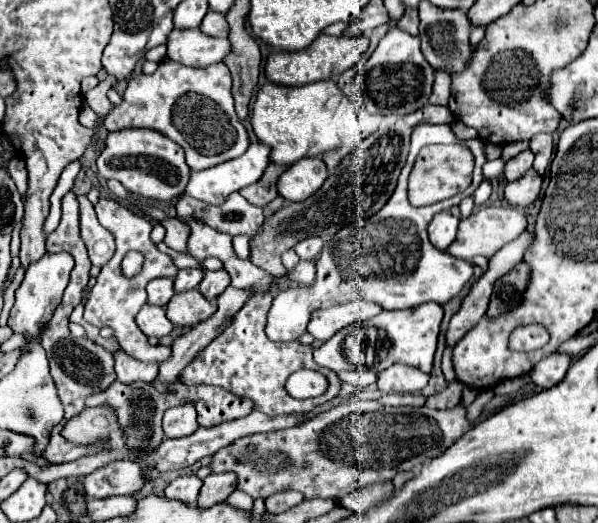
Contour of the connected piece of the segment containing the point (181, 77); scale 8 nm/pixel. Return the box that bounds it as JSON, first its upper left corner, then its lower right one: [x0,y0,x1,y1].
[104,59,250,171]

